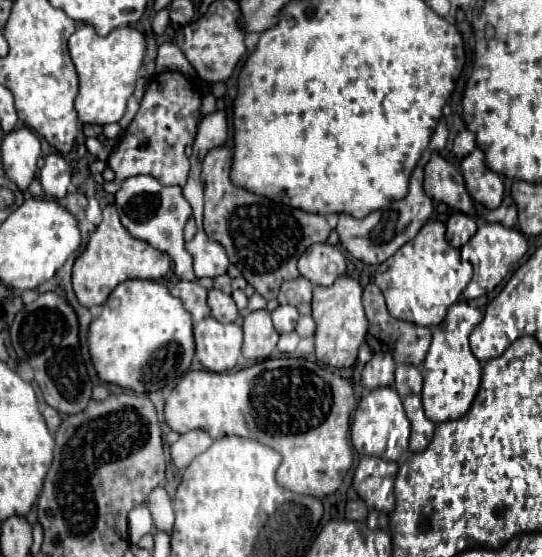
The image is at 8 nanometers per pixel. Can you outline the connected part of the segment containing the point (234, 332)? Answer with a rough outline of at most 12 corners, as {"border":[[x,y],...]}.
{"border":[[205,317],[193,327],[195,357],[209,371],[229,371],[243,331]]}

